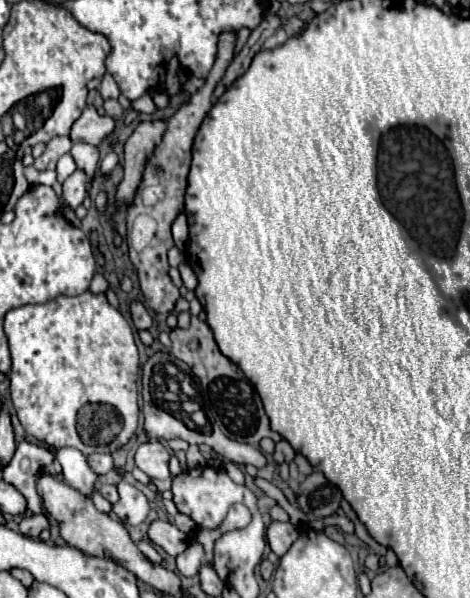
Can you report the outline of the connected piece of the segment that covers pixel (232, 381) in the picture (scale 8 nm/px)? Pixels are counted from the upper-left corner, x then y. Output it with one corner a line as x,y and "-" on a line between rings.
192,317
192,323
188,329
172,329
172,355
188,363
194,371
194,375
200,379
202,385
202,407
212,423
220,427
220,431
240,443
250,443
258,447
258,441
264,437
270,437
274,441
280,441
282,437
270,429
268,417
264,413
260,395
252,387
252,383
246,379
246,375
240,371
238,365
234,365
228,357
224,357
214,341
212,329
206,321
200,321
198,317

